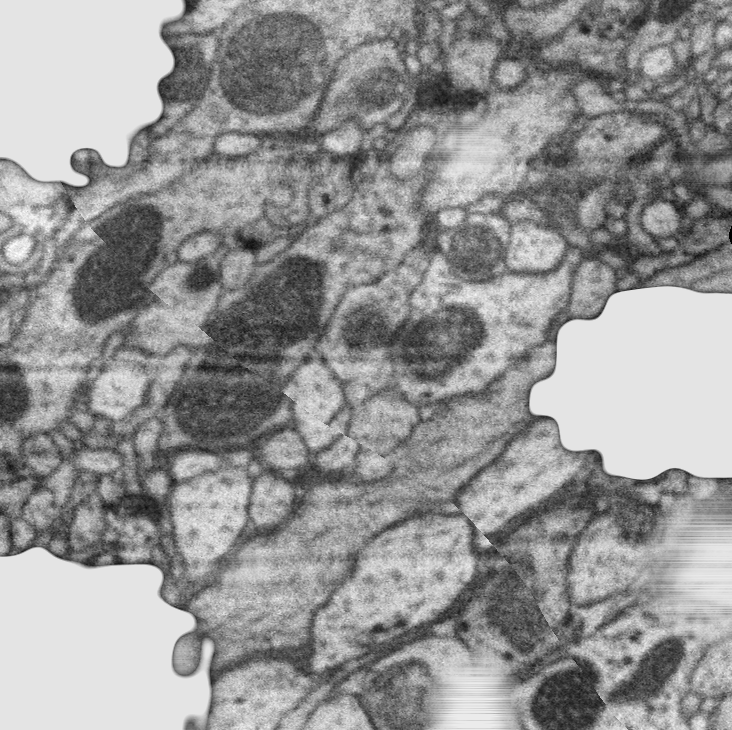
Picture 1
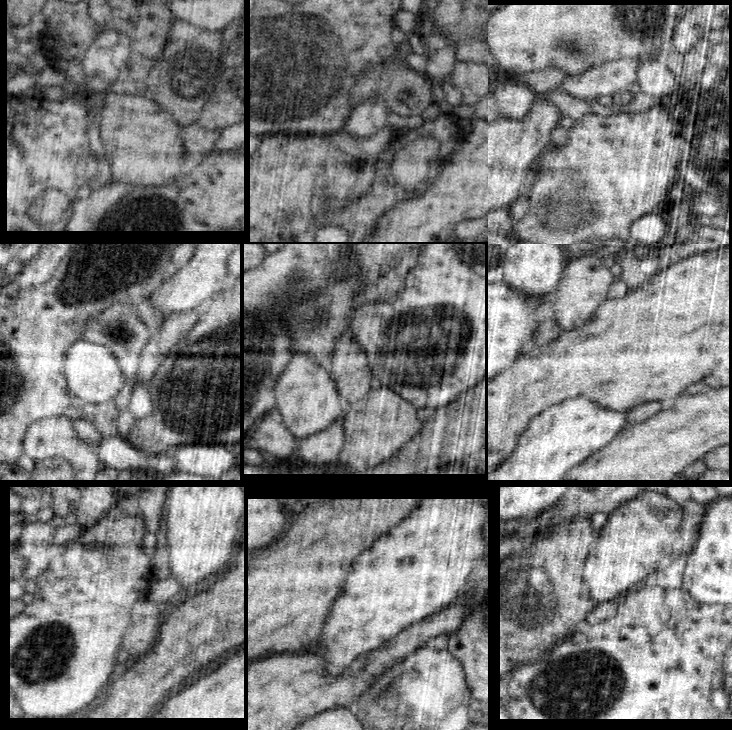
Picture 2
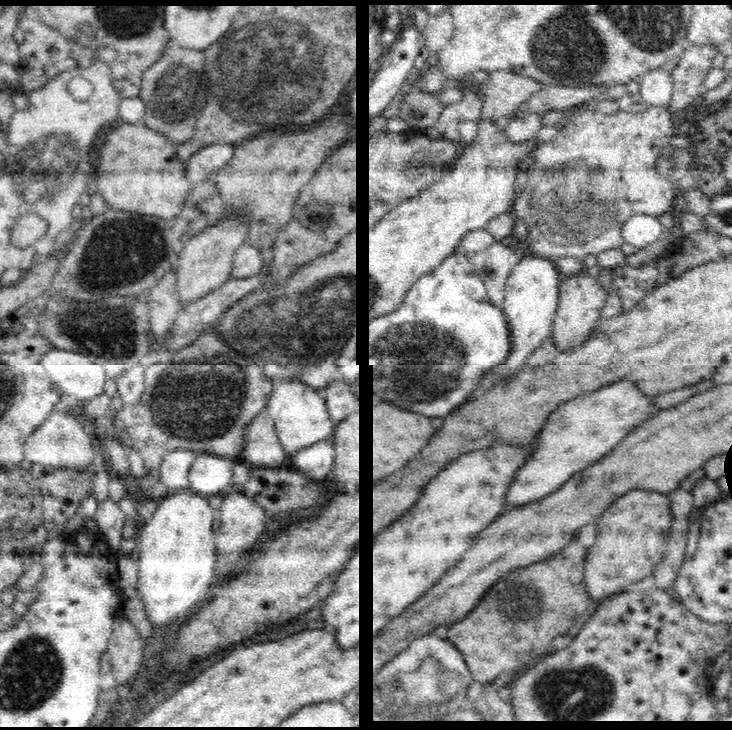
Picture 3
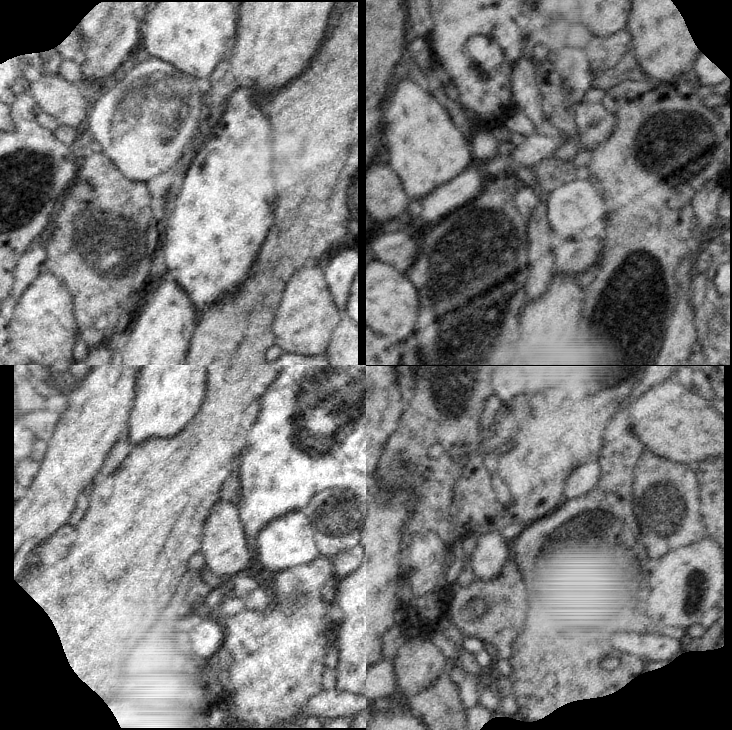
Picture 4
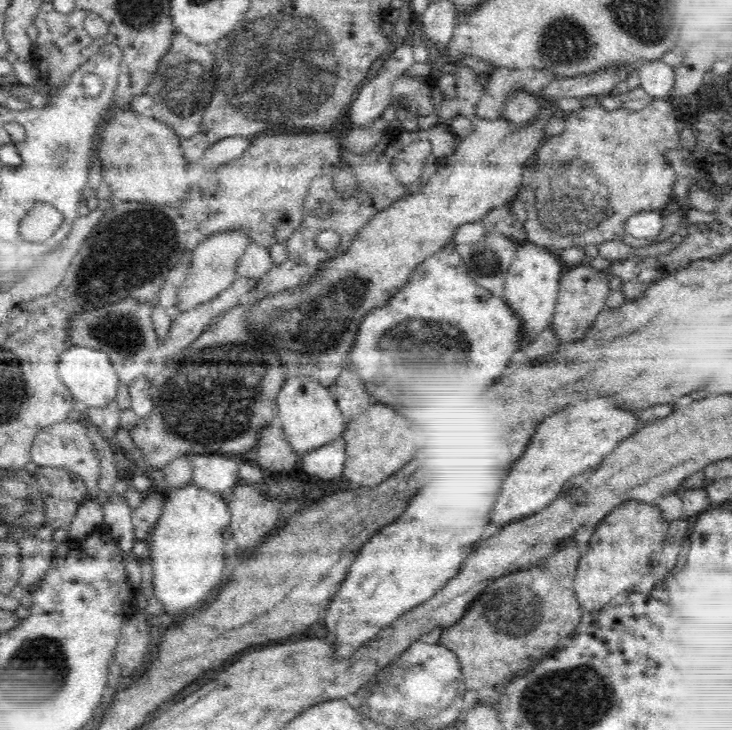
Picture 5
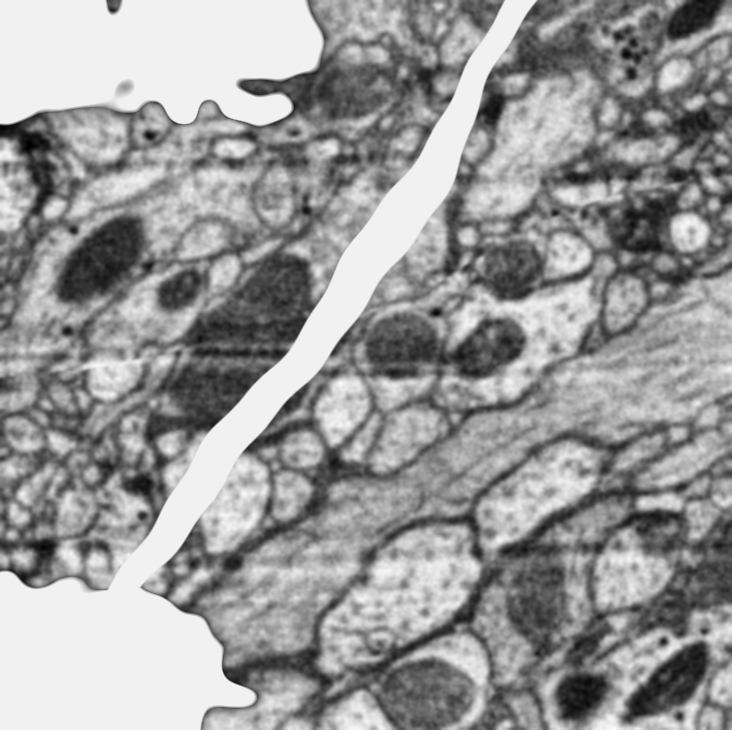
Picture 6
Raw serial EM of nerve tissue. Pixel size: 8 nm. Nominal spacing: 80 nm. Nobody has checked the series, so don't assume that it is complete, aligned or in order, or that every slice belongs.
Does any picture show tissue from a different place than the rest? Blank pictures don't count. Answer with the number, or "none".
none

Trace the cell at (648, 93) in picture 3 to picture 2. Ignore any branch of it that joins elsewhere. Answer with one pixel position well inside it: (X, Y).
(654, 78)

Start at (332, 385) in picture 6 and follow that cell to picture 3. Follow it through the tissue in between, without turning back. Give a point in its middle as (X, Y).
(300, 414)

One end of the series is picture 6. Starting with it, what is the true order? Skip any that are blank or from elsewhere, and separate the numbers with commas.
6, 1, 4, 2, 5, 3

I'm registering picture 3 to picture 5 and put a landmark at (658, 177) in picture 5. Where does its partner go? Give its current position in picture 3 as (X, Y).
(661, 181)

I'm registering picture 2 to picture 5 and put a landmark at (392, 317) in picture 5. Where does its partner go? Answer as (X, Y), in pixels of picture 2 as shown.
(388, 304)

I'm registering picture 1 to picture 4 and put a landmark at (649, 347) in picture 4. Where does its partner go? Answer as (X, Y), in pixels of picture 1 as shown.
(109, 222)

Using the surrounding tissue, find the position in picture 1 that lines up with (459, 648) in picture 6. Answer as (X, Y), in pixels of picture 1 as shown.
(443, 647)

